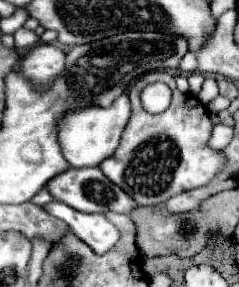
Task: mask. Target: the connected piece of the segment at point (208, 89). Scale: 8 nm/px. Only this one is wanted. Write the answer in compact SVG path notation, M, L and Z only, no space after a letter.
M206 78L203 82L200 94L198 94L198 98L202 100L203 104L208 104L208 102L212 102L216 96L218 96L218 84L216 84L216 80Z

